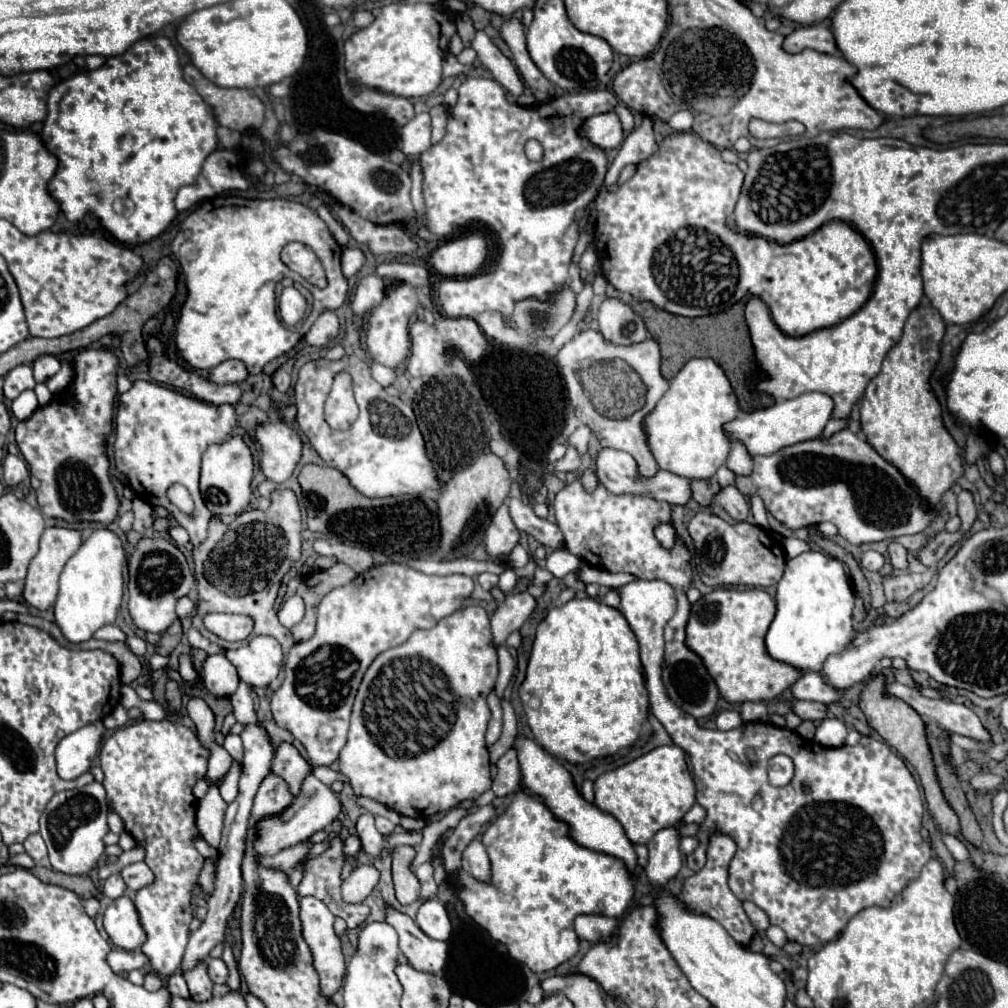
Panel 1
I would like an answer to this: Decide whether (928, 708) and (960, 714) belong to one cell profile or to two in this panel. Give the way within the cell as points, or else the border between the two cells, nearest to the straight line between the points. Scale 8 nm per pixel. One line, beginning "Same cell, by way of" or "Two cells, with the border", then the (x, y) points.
Same cell, by way of (944, 711)

